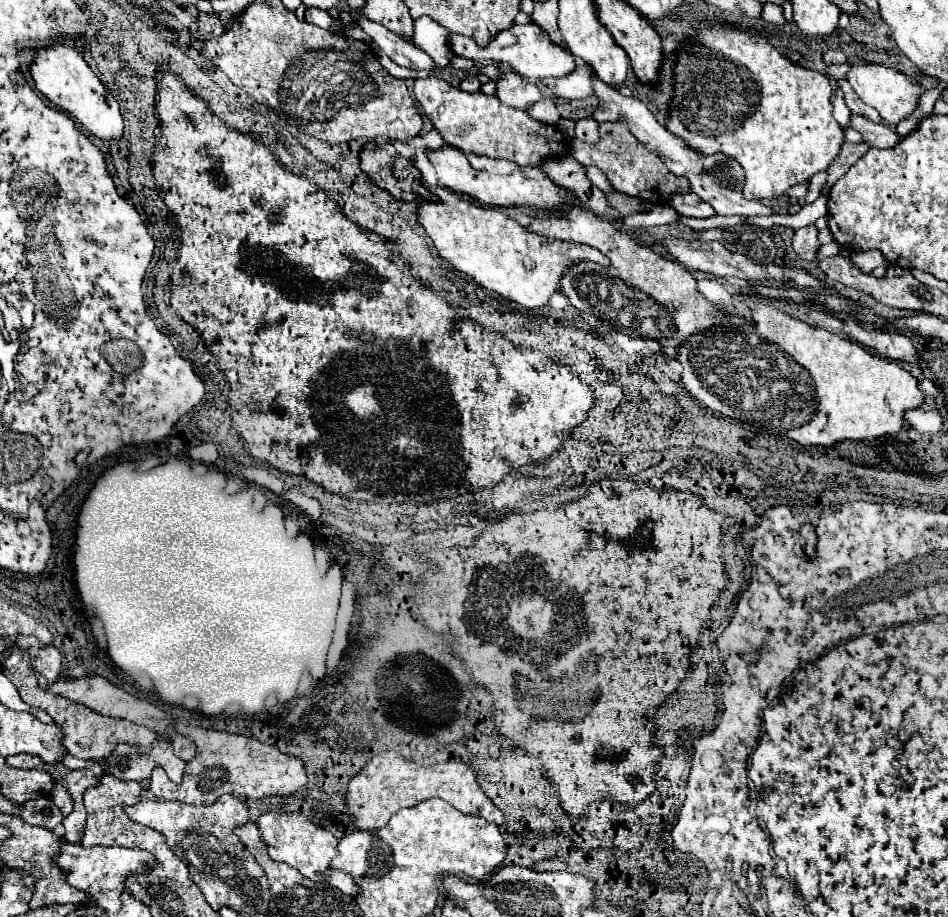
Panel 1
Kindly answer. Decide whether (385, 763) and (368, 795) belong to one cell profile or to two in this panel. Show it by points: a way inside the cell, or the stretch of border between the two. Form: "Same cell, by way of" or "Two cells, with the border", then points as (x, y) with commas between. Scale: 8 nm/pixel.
Same cell, by way of (375, 780)

